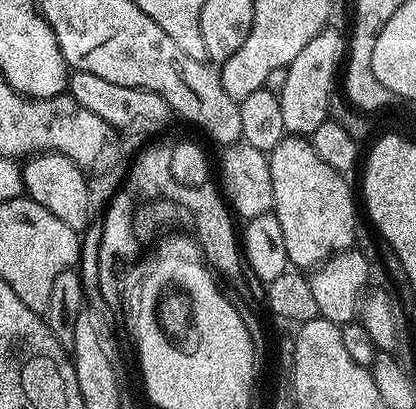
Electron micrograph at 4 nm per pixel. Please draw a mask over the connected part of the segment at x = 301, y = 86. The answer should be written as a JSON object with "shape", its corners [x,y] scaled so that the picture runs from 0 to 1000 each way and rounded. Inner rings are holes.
{"shape":[[[784,66],[764,86],[755,86],[755,95],[745,95],[745,105],[736,105],[736,115],[726,115],[726,125],[716,125],[716,134],[707,134],[707,144],[695,154],[688,169],[688,203],[678,203],[668,230],[678,252],[678,301],[683,303],[683,323],[692,330],[748,330],[755,320],[764,320],[764,311],[774,311],[774,301],[791,293],[786,276],[786,254],[793,232],[803,222],[805,203],[813,198],[813,171],[820,166],[822,152],[832,139],[832,90],[817,83],[800,66]]]}

